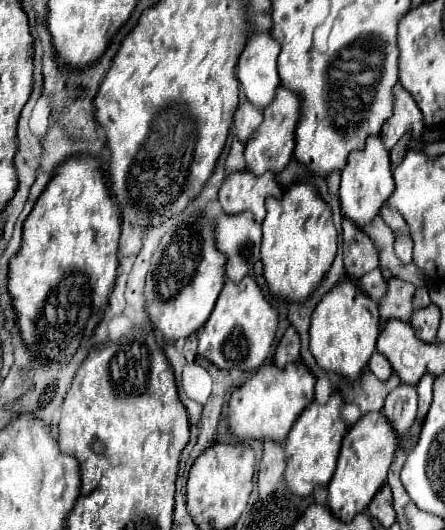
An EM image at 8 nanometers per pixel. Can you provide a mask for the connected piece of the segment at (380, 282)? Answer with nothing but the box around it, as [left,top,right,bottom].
[359,270,387,302]

